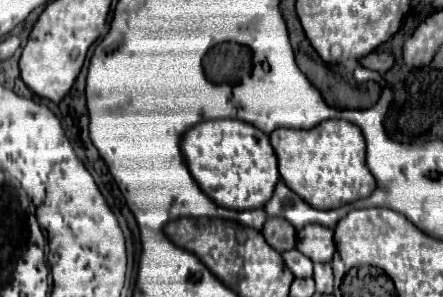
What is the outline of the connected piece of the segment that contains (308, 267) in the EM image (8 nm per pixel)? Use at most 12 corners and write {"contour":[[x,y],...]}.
{"contour":[[298,250],[282,254],[296,278],[312,276],[312,262]]}

